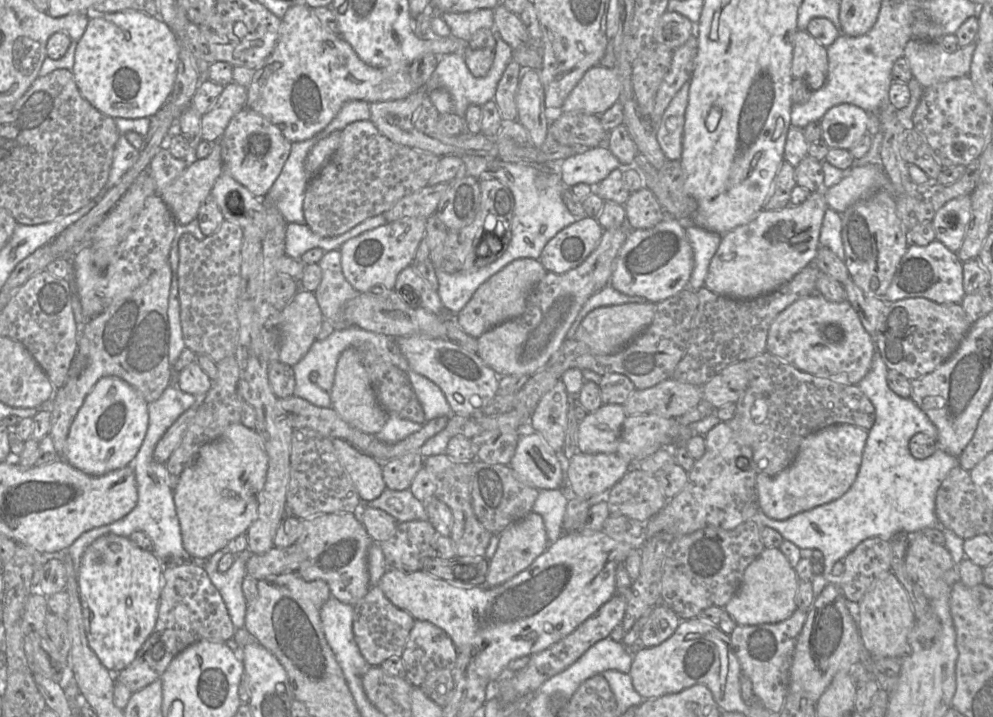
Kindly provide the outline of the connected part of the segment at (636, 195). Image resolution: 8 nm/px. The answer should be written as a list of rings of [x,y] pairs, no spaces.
[[[646,187],[631,193],[624,209],[626,225],[631,230],[653,228],[666,216],[654,194]]]

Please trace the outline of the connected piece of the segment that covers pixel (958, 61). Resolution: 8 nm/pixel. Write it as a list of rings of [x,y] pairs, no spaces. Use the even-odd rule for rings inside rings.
[[[911,38],[904,49],[913,77],[925,89],[951,78],[969,77],[975,42],[948,53],[939,41]]]

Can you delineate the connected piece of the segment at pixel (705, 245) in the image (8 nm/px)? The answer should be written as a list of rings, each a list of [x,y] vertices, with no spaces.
[[[685,224],[686,236],[693,251],[693,270],[685,289],[698,291],[705,286],[710,262],[719,248],[721,236],[695,224]]]

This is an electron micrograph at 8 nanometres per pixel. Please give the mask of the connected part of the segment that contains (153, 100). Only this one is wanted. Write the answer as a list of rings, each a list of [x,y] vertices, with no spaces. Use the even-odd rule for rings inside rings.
[[[136,10],[93,14],[77,42],[72,73],[80,94],[112,118],[152,117],[169,100],[179,56],[173,31],[160,18]]]

